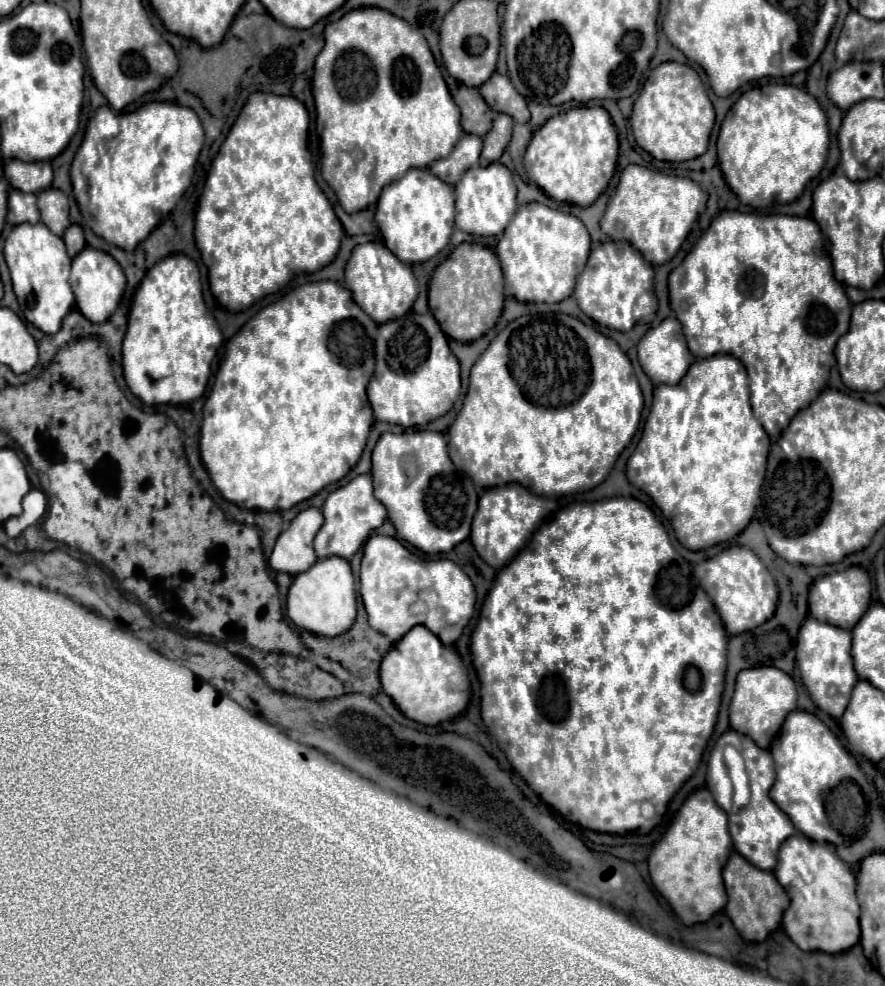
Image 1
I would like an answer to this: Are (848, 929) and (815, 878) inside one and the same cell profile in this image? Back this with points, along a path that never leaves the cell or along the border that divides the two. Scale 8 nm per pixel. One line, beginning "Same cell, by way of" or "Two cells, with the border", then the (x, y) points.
Same cell, by way of (834, 904)

